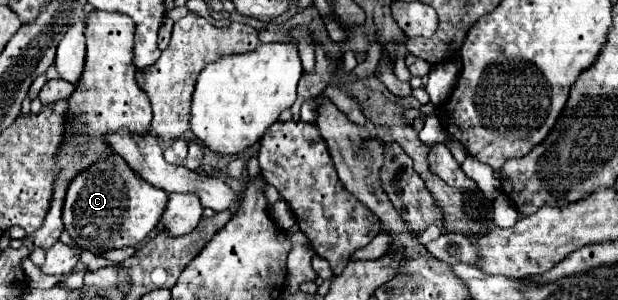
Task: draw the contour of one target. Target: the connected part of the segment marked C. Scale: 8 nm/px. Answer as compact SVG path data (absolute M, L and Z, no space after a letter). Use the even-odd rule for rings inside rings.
M109 156L107 160L91 164L71 180L67 192L63 204L65 230L75 244L93 254L111 248L139 246L155 230L167 204L167 194L139 178L121 156Z

